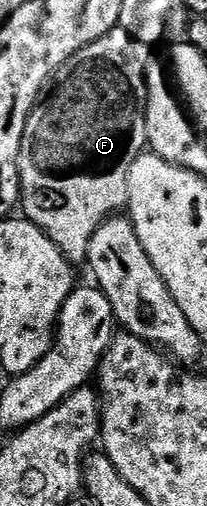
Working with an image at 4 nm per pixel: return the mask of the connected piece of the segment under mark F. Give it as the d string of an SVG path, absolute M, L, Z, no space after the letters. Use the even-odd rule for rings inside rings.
M114 28L105 38L85 46L60 66L53 77L53 87L35 105L25 126L19 155L22 215L59 247L72 266L86 265L93 234L107 219L127 208L129 170L133 170L133 162L148 147L147 66L153 59L151 52L148 45L133 38L124 28Z

